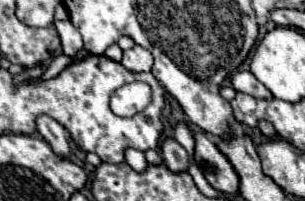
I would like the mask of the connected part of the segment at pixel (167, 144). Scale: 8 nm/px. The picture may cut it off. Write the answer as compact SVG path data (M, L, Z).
M166 138L162 142L162 158L170 166L170 170L186 170L188 168L188 154L174 138Z

